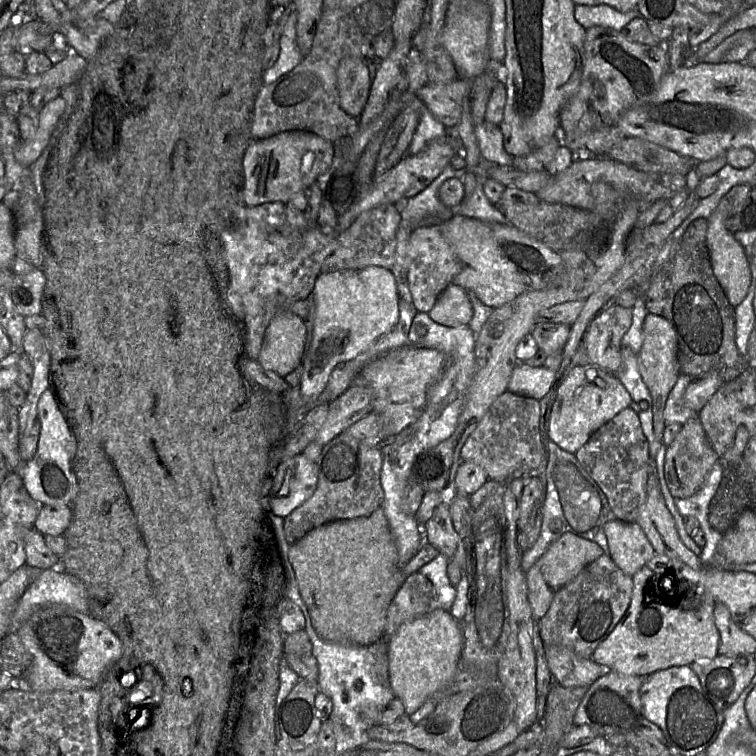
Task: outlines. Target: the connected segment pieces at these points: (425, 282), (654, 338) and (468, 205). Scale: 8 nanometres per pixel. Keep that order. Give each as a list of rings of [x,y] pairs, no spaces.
[[[424,226],[412,231],[407,241],[408,284],[412,302],[419,312],[428,313],[436,300],[460,271],[459,261],[439,226]]]
[[[648,313],[644,319],[643,334],[643,345],[638,353],[638,369],[652,398],[655,438],[658,443],[663,444],[662,436],[666,426],[663,411],[668,395],[680,375],[677,361],[677,336],[673,325],[667,319],[651,313]]]
[[[477,185],[475,192],[468,199],[464,199],[455,207],[448,208],[454,215],[463,215],[486,222],[508,224],[505,215],[484,194],[481,185]]]

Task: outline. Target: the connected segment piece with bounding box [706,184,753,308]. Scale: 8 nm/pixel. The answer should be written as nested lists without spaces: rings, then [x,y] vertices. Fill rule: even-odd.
[[[748,184],[733,186],[727,194],[722,197],[717,208],[707,219],[708,231],[706,241],[713,274],[730,305],[734,308],[738,306],[747,295],[752,273],[743,246],[735,239],[734,234],[727,229],[725,221],[740,210],[752,188],[753,187]]]

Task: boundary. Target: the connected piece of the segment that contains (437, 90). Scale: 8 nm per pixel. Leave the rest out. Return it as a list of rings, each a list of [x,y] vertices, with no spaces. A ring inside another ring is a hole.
[[[464,81],[447,84],[427,83],[416,92],[433,116],[447,129],[454,129],[461,117],[462,101],[466,94]]]

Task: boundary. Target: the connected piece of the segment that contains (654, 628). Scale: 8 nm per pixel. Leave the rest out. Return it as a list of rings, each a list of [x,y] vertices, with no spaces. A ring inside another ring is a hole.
[[[645,565],[640,568],[634,575],[633,575],[633,592],[631,596],[631,601],[629,607],[622,617],[622,619],[618,622],[615,626],[613,631],[609,634],[609,636],[601,642],[598,647],[595,649],[591,659],[598,665],[604,667],[606,670],[613,670],[618,673],[624,675],[635,675],[640,677],[647,677],[651,674],[654,674],[660,670],[665,670],[671,667],[680,667],[680,666],[689,666],[696,661],[704,661],[704,660],[713,660],[715,657],[718,656],[718,647],[720,642],[719,631],[714,622],[714,608],[715,608],[715,599],[707,592],[704,593],[703,596],[699,596],[698,599],[694,602],[683,602],[685,606],[683,608],[669,608],[666,606],[667,601],[672,597],[672,595],[666,594],[665,596],[657,589],[659,583],[654,583],[650,581],[653,577],[654,573]]]

